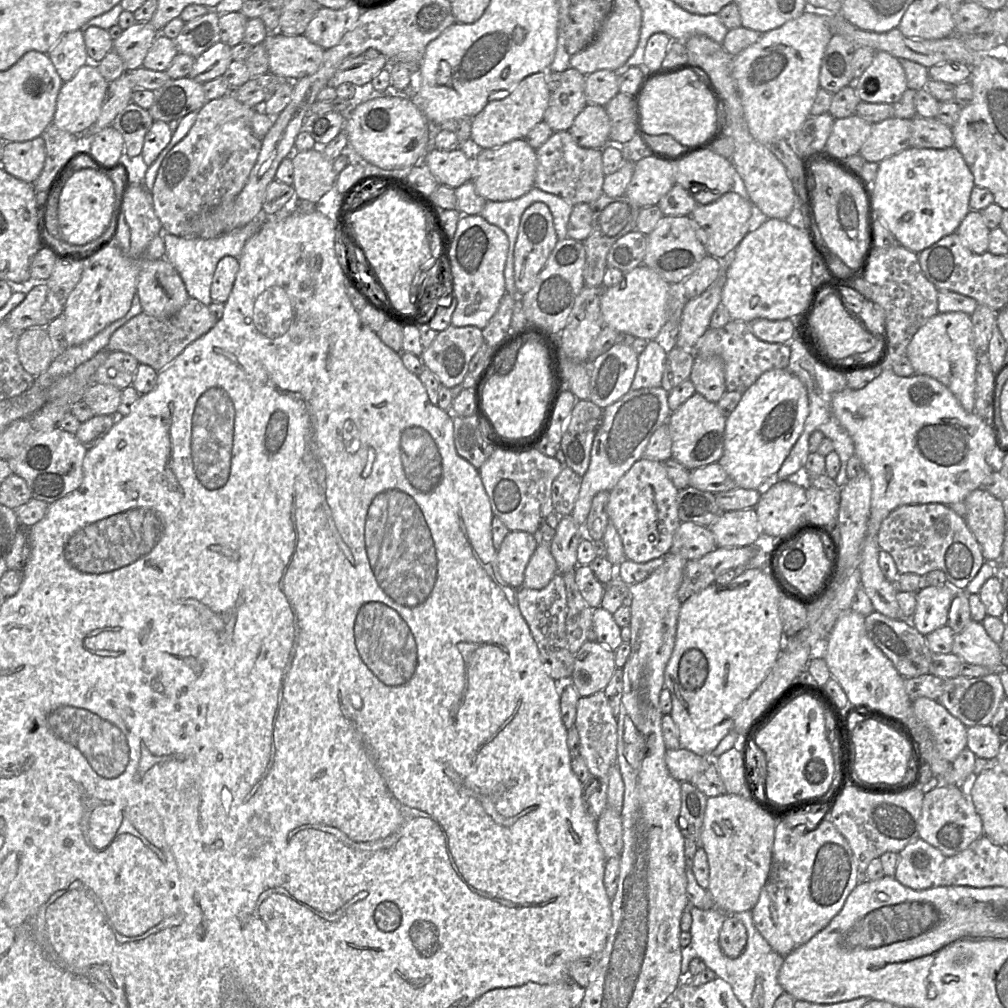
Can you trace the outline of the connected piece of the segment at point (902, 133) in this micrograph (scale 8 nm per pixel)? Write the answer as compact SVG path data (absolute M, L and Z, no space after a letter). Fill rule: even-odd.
M891 117L871 125L871 131L859 150L866 162L883 159L910 147L911 119Z

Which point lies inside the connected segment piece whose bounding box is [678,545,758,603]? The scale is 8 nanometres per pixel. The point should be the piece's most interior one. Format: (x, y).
(698, 574)

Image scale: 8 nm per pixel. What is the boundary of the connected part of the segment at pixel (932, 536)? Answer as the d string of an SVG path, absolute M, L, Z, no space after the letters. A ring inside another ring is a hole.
M941 503L908 504L894 509L880 526L878 544L880 549L892 556L899 574L914 573L925 576L930 571L941 570L946 575L947 583L956 591L965 591L986 561L980 544L964 518Z

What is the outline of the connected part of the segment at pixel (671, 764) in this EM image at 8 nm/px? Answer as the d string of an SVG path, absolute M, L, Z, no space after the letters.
M682 748L667 749L665 762L671 776L679 782L691 782L695 776L699 776L711 764L714 764L710 757L699 756Z

